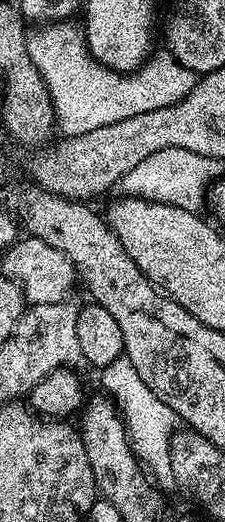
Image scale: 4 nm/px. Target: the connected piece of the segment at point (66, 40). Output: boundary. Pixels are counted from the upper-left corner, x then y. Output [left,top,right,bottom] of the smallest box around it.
[27,20,196,138]

